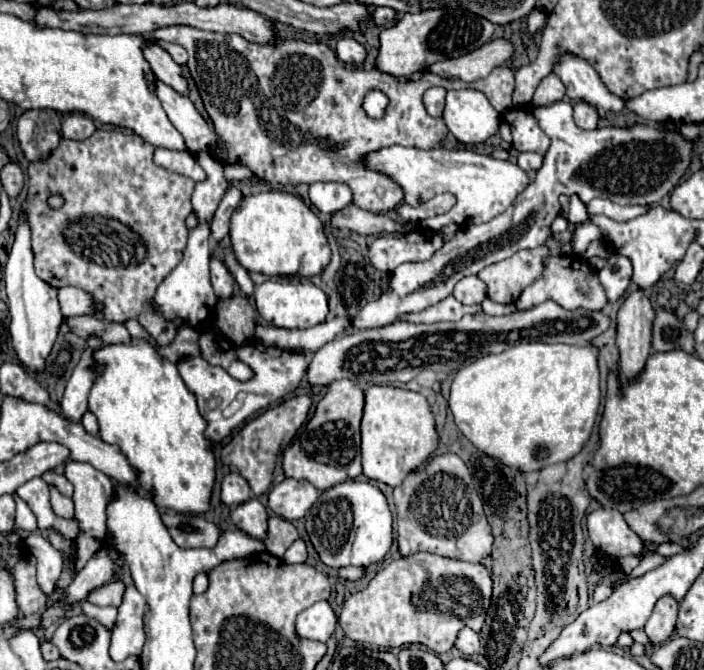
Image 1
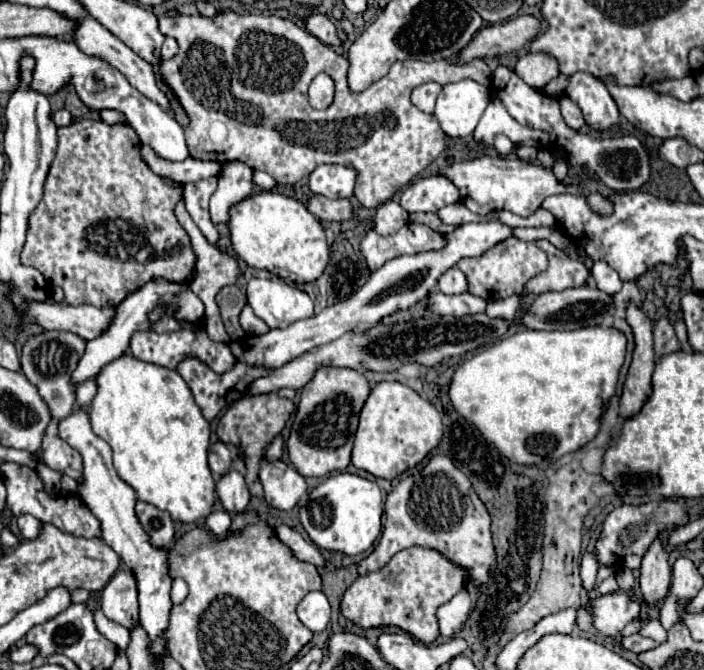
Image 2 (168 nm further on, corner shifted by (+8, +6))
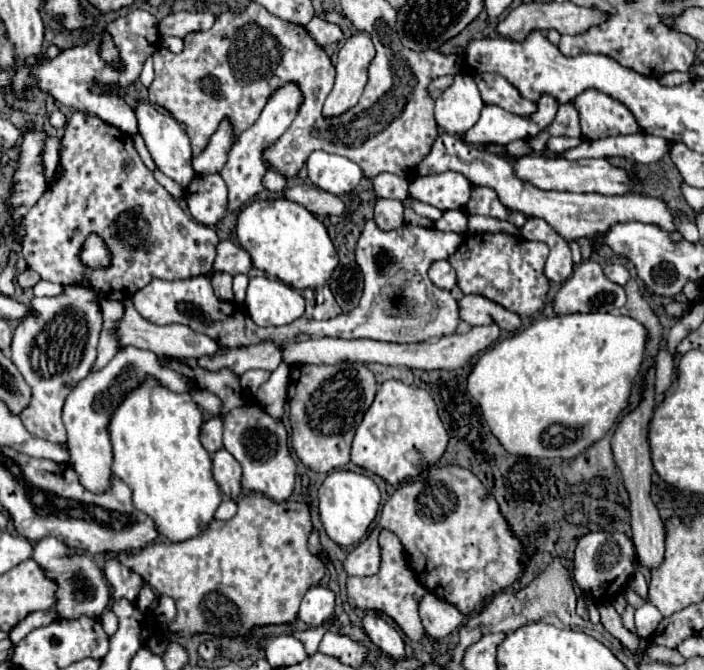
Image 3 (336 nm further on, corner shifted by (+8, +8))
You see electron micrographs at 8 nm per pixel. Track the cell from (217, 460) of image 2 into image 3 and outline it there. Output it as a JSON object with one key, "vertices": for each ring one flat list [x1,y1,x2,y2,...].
{"vertices":[[212,417,206,419,200,427,200,443,204,445,204,449,212,455,222,447,222,419,220,417]]}

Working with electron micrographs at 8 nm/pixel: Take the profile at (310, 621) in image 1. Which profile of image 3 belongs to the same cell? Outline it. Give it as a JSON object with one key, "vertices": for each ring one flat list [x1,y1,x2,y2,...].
{"vertices":[[310,587,300,603,298,617,308,625,308,627,318,627,324,621,328,621,334,613,334,591,330,587]]}

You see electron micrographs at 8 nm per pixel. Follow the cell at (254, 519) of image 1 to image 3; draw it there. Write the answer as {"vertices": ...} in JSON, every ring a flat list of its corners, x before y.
{"vertices":[[224,447,218,449,214,455,212,455,212,473,214,473,214,479,216,483,220,485,222,493,230,499,236,499,240,493,242,493,242,487,240,487,240,477,242,477,242,467,240,463,234,459,232,453,228,453]]}

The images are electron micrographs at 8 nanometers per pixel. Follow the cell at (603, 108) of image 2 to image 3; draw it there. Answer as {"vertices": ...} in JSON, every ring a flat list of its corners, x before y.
{"vertices":[[596,89,580,93,580,97,574,99,574,107,580,115,582,135,590,141,600,139,602,135,630,135,640,131,636,117,626,105]]}

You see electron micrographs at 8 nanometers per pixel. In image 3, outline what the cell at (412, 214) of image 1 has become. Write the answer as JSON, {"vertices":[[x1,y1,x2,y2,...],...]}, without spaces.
{"vertices":[[440,173,432,177,420,177,420,181,410,181,410,195,434,205,442,211,464,209,470,199,472,183,460,173]]}

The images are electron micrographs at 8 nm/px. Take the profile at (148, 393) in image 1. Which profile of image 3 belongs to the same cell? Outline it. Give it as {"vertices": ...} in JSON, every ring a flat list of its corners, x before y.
{"vertices":[[144,381,140,389,134,389,118,405,108,427,114,445,112,473,130,487,132,505,152,517,158,533,172,543,196,537,204,527,208,527,218,505,222,503,222,491,212,477,212,457,198,439,202,421,202,413,188,393,178,395,170,389,164,389,158,381]]}

